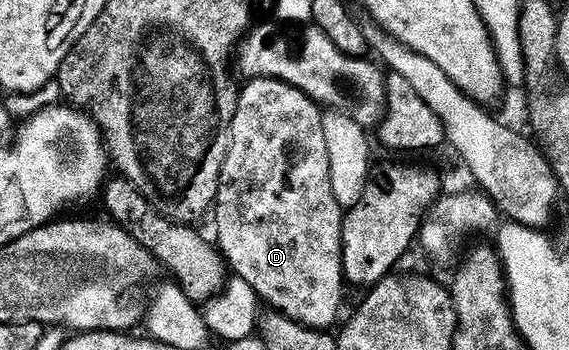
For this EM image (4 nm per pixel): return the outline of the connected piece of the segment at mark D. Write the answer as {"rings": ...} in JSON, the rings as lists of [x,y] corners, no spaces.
{"rings":[[[257,77],[255,79],[248,79],[243,82],[242,88],[236,94],[236,106],[234,107],[234,119],[228,128],[228,150],[226,151],[226,159],[222,159],[222,167],[220,168],[220,178],[218,179],[218,187],[216,188],[216,200],[214,202],[214,214],[216,213],[216,237],[214,236],[215,244],[218,246],[227,268],[233,274],[242,279],[246,279],[246,283],[250,283],[250,287],[255,291],[257,298],[261,302],[268,304],[269,310],[286,315],[290,319],[294,319],[298,323],[302,323],[311,329],[323,329],[325,331],[331,330],[337,324],[336,316],[340,313],[340,300],[344,297],[344,287],[346,288],[346,280],[343,273],[342,261],[342,243],[340,242],[340,222],[342,216],[342,207],[338,203],[338,199],[334,199],[334,191],[330,187],[330,159],[326,155],[326,135],[322,135],[322,109],[315,101],[302,91],[298,91],[294,86],[287,85],[285,81],[274,81],[271,77]]]}

